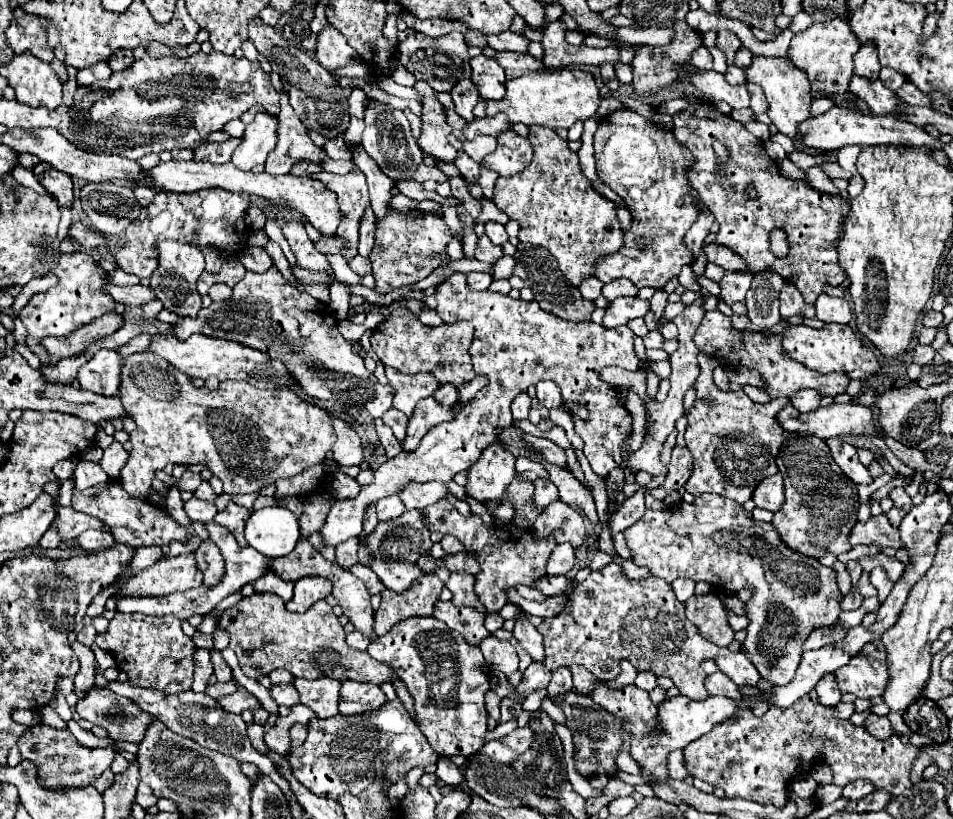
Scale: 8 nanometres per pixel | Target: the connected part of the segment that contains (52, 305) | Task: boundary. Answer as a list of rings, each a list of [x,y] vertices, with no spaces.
[[[83,252],[73,254],[60,254],[57,266],[51,271],[59,277],[57,286],[49,288],[47,292],[35,294],[29,304],[21,310],[21,322],[27,326],[27,348],[39,356],[43,364],[51,362],[51,354],[41,344],[43,338],[55,336],[55,338],[67,338],[87,322],[93,322],[95,318],[103,316],[107,310],[115,308],[115,300],[103,290],[109,286],[109,274],[101,268],[101,264]]]

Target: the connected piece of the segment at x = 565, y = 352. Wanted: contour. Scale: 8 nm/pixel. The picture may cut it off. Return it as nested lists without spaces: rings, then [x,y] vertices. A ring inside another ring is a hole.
[[[455,272],[439,290],[435,290],[437,312],[443,322],[469,320],[475,326],[475,340],[471,344],[473,366],[477,374],[485,374],[489,378],[489,386],[485,386],[469,404],[457,414],[455,422],[443,422],[429,430],[421,440],[419,448],[413,452],[401,452],[393,460],[387,460],[379,466],[375,474],[375,482],[369,486],[361,486],[357,498],[337,500],[331,512],[327,514],[325,526],[321,528],[325,544],[337,546],[351,536],[359,536],[363,532],[363,516],[365,510],[411,482],[449,482],[461,470],[469,470],[471,464],[479,460],[479,454],[497,440],[499,430],[511,424],[511,404],[521,394],[527,392],[531,384],[539,380],[551,380],[559,386],[561,396],[569,404],[579,404],[589,410],[589,416],[583,420],[577,414],[573,416],[575,432],[583,438],[585,448],[583,454],[589,460],[595,474],[603,476],[603,468],[615,468],[621,462],[621,444],[631,434],[631,414],[621,408],[617,390],[601,380],[601,368],[605,366],[621,366],[625,370],[639,370],[639,358],[633,348],[633,332],[627,326],[603,328],[595,322],[573,324],[561,320],[559,316],[545,312],[539,302],[531,300],[513,300],[503,294],[495,294],[491,290],[473,292],[463,282],[463,272]]]

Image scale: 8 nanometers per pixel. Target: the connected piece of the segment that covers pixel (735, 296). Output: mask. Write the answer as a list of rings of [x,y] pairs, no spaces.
[[[735,270],[735,272],[725,272],[721,284],[721,294],[719,298],[725,300],[729,306],[733,302],[745,302],[745,294],[751,286],[753,274],[747,270]]]

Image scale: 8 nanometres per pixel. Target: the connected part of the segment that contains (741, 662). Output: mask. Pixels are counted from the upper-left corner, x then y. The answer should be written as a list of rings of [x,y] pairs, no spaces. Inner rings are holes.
[[[721,648],[719,656],[715,660],[719,670],[727,674],[737,686],[755,686],[759,680],[759,672],[755,666],[743,656],[743,652],[731,652],[729,648]]]

